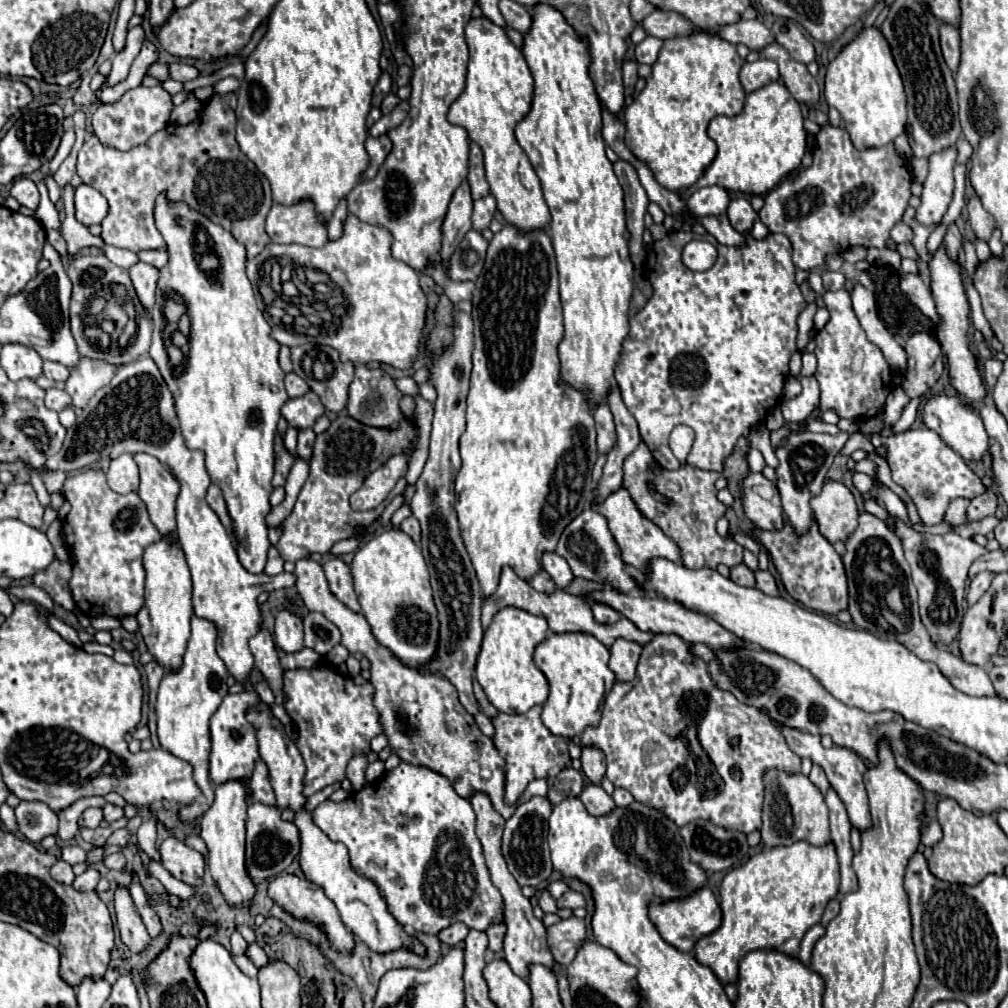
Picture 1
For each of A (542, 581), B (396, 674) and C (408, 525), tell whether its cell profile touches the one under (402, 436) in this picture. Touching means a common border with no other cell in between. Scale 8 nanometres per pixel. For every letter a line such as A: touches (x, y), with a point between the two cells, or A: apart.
A: apart
B: touches (302, 558)
C: apart

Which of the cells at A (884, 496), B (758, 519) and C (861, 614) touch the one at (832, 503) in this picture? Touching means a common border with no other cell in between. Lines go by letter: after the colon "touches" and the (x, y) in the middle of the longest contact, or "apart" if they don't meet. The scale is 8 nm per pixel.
A: apart
B: apart
C: touches (853, 529)

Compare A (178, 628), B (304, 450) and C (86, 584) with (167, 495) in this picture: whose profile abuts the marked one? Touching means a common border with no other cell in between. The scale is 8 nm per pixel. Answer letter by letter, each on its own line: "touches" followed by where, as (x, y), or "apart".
A: touches (169, 536)
B: apart
C: touches (148, 514)

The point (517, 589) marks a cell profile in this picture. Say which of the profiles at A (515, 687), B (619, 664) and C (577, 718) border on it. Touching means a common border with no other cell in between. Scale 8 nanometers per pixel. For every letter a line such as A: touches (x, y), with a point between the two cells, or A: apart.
A: touches (523, 610)
B: touches (628, 639)
C: touches (583, 632)

